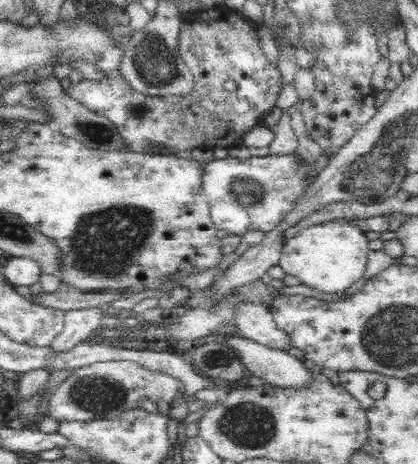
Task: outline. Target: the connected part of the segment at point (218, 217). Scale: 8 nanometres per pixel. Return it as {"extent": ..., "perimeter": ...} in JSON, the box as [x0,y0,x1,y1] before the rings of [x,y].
{"extent":[202,151,315,236],"perimeter":[[[295,151],[262,157],[229,155],[202,163],[202,166],[202,191],[209,203],[212,223],[221,235],[242,236],[247,231],[268,232],[276,229],[284,217],[294,211],[298,199],[304,197],[306,189],[315,179],[308,178],[314,162],[308,162]]]}

